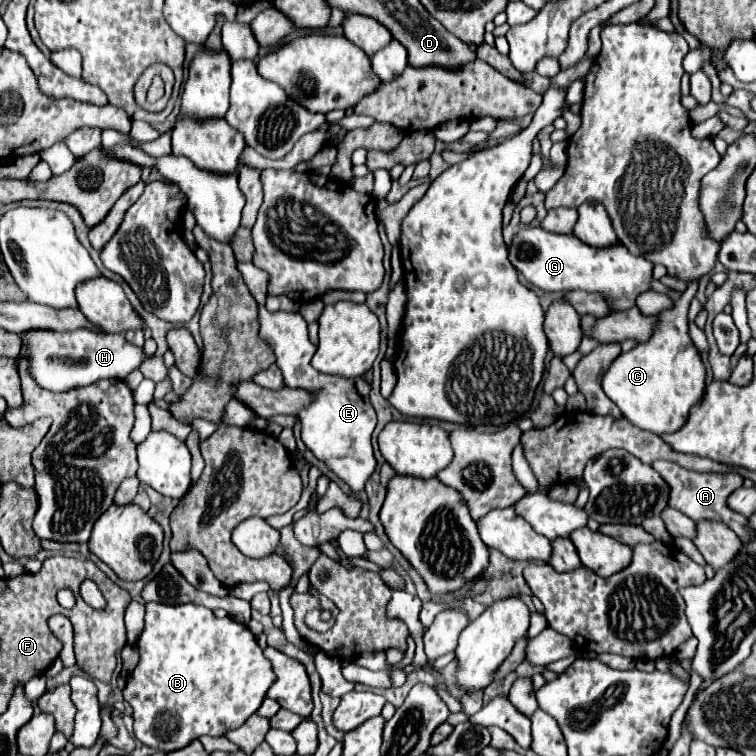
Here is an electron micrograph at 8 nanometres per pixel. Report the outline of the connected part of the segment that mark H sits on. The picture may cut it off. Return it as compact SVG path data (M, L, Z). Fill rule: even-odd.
M38 328L18 332L18 336L26 348L22 358L28 362L30 376L36 384L52 392L66 392L104 378L124 378L146 358L144 350L126 342L122 334L98 332L94 328L76 328L70 332L52 332Z

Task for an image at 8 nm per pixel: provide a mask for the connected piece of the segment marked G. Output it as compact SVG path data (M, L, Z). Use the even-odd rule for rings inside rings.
M524 228L516 234L510 248L510 262L524 278L546 290L584 290L600 292L608 302L610 312L628 310L640 292L646 292L652 282L652 264L642 256L634 256L622 244L606 248L592 248L578 240L574 234L552 234L542 228Z

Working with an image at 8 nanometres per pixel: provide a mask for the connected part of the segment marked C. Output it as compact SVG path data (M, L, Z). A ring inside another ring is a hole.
M694 280L684 290L682 298L676 300L674 308L660 312L660 322L652 338L644 344L636 344L630 352L620 354L602 378L606 396L620 412L634 426L656 436L680 430L690 416L690 408L698 404L706 392L706 368L688 336L688 306L692 298Z

